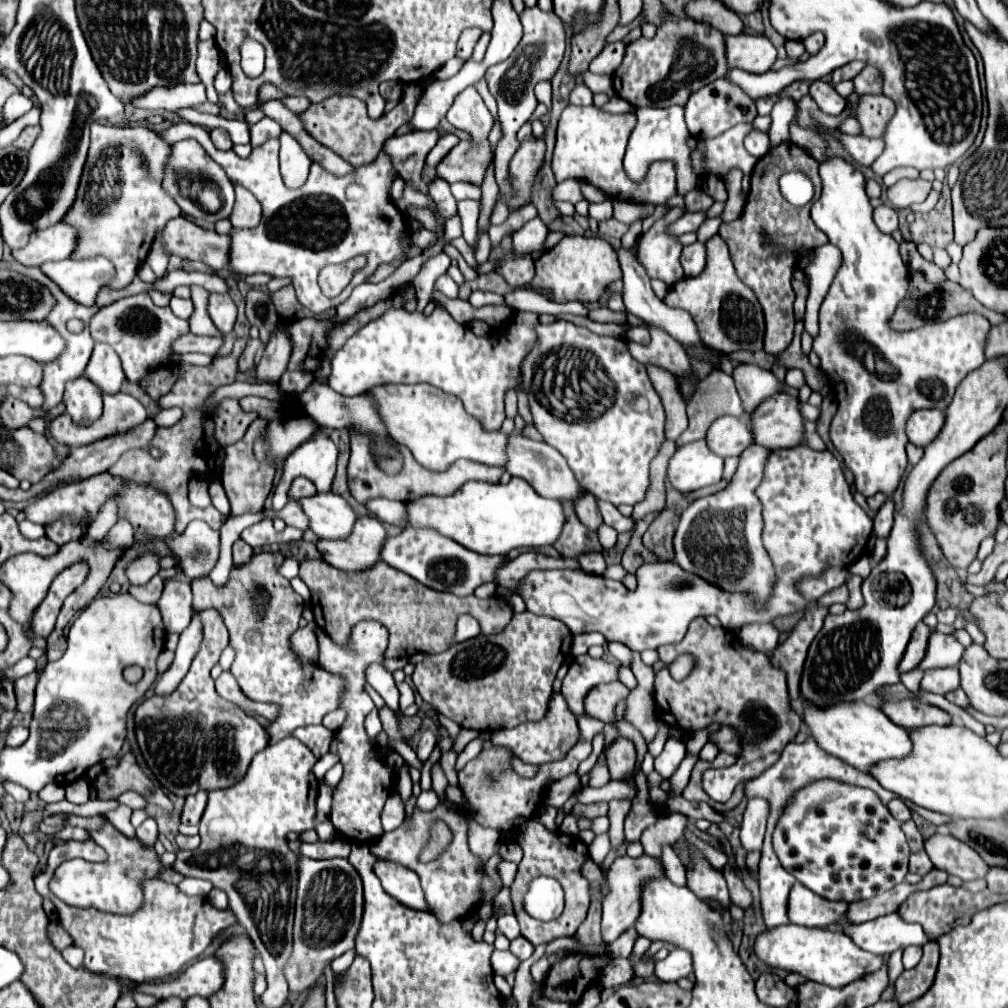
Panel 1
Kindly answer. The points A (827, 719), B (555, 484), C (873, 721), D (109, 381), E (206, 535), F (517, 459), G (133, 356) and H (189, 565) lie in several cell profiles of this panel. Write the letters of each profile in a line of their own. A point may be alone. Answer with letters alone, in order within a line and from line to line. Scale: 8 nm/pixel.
A C
B F
D
E H
G

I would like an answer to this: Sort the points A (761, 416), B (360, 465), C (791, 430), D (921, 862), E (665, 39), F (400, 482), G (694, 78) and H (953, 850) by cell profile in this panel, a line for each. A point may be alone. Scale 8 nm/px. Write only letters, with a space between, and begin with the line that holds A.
A C
B F
D
E G
H

